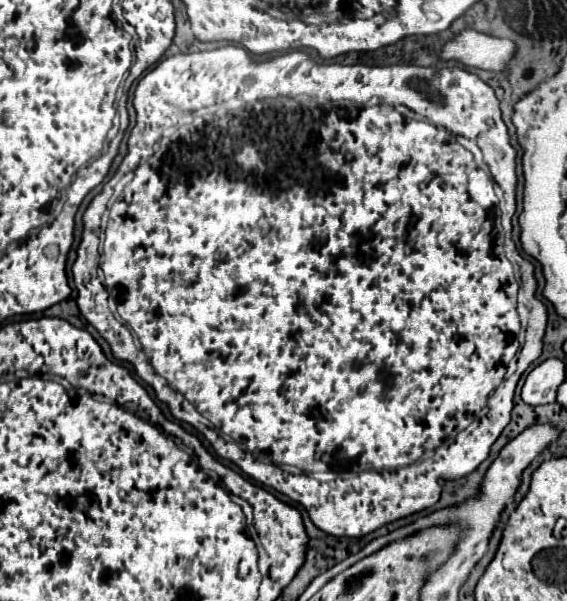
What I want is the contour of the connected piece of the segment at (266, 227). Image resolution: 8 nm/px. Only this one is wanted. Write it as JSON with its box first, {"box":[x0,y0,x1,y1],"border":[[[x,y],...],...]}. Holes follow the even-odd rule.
{"box":[73,46,547,538],"border":[[[225,46],[225,48],[217,48],[217,50],[207,50],[207,52],[195,52],[195,54],[177,54],[177,56],[169,56],[169,58],[163,58],[163,60],[161,60],[161,62],[159,62],[159,64],[157,64],[157,68],[153,68],[153,70],[149,70],[149,72],[147,72],[147,74],[145,74],[145,76],[143,76],[143,78],[141,78],[141,80],[139,80],[139,84],[137,84],[137,88],[135,88],[135,94],[133,94],[133,106],[135,106],[135,112],[137,112],[137,122],[135,122],[135,126],[133,126],[133,130],[131,130],[131,134],[129,134],[129,142],[127,142],[127,154],[125,154],[125,158],[123,158],[123,162],[121,162],[121,166],[119,166],[119,168],[117,168],[117,174],[115,174],[115,178],[111,178],[111,180],[109,180],[109,182],[107,182],[107,184],[105,184],[105,186],[103,186],[103,190],[101,190],[101,194],[97,194],[97,196],[95,196],[95,198],[93,198],[93,200],[91,200],[91,202],[89,202],[89,206],[87,206],[87,210],[85,210],[85,214],[83,214],[83,234],[81,234],[81,244],[79,244],[79,248],[77,248],[77,260],[75,260],[75,264],[73,264],[73,282],[75,282],[75,288],[77,288],[77,294],[79,294],[79,296],[77,296],[77,306],[79,306],[79,312],[81,312],[81,316],[83,316],[83,318],[85,318],[85,320],[87,320],[87,322],[89,322],[89,324],[91,324],[91,326],[93,326],[93,328],[97,328],[97,332],[99,332],[99,334],[101,334],[101,338],[105,338],[105,340],[107,340],[107,344],[109,344],[109,348],[111,348],[111,352],[113,352],[113,356],[115,356],[115,358],[117,358],[117,360],[123,360],[123,362],[129,362],[129,364],[133,364],[133,368],[135,368],[135,372],[137,372],[137,376],[139,376],[139,378],[141,378],[141,380],[143,380],[143,382],[147,382],[147,384],[149,384],[149,386],[151,386],[151,388],[153,388],[153,390],[155,390],[155,394],[157,394],[157,398],[159,398],[159,400],[161,400],[161,402],[165,402],[165,404],[167,404],[167,406],[169,406],[169,410],[171,410],[171,414],[173,414],[173,416],[175,416],[175,418],[177,418],[177,420],[183,420],[183,422],[187,422],[187,424],[191,424],[191,426],[193,426],[193,428],[195,428],[195,430],[199,430],[199,432],[201,432],[201,434],[203,434],[203,436],[205,436],[205,438],[207,438],[207,440],[209,440],[209,444],[211,444],[211,446],[213,446],[213,450],[215,450],[215,452],[217,452],[217,456],[221,456],[221,458],[225,458],[225,460],[229,460],[229,462],[233,462],[233,464],[237,464],[237,466],[239,466],[239,468],[241,468],[241,470],[243,470],[243,472],[245,472],[245,474],[247,474],[247,476],[249,476],[249,478],[253,478],[253,480],[255,480],[255,482],[257,482],[257,484],[261,484],[261,486],[265,486],[265,488],[273,488],[273,490],[277,490],[277,492],[281,492],[281,494],[285,494],[285,496],[289,496],[289,498],[291,498],[291,500],[293,500],[293,502],[297,502],[297,504],[301,504],[301,506],[303,506],[303,508],[305,508],[305,510],[307,510],[307,512],[309,512],[309,518],[311,518],[311,520],[313,520],[313,524],[315,524],[315,526],[317,526],[317,528],[319,528],[319,530],[323,530],[323,532],[325,532],[325,534],[331,534],[331,536],[337,536],[337,538],[339,538],[339,536],[349,536],[349,538],[361,538],[361,536],[367,536],[367,534],[371,534],[371,532],[375,532],[375,530],[377,530],[377,528],[381,528],[381,526],[385,526],[385,524],[391,524],[391,522],[395,522],[395,520],[401,520],[401,518],[405,518],[405,516],[409,516],[409,514],[415,514],[415,512],[421,512],[421,510],[427,510],[427,508],[431,508],[431,506],[435,506],[435,504],[437,504],[437,500],[439,500],[439,496],[441,496],[441,486],[443,486],[443,482],[447,482],[447,480],[457,480],[457,478],[463,478],[463,476],[467,476],[467,474],[471,474],[471,472],[473,472],[473,470],[475,470],[475,468],[477,468],[477,466],[479,466],[479,464],[481,464],[481,462],[483,462],[483,460],[485,460],[485,458],[487,458],[487,456],[489,456],[489,448],[491,448],[491,444],[493,444],[493,442],[495,442],[495,440],[497,440],[497,438],[499,438],[499,434],[501,434],[501,432],[503,432],[503,428],[505,428],[505,426],[507,426],[507,422],[509,422],[509,420],[511,420],[511,408],[513,408],[513,392],[515,392],[515,386],[517,386],[517,382],[519,382],[519,376],[521,376],[521,374],[523,374],[523,372],[525,372],[525,370],[527,370],[527,366],[529,366],[529,364],[531,364],[531,362],[535,362],[535,360],[537,360],[537,358],[539,358],[539,356],[541,356],[541,348],[543,348],[543,334],[545,334],[545,326],[547,326],[547,308],[545,308],[545,304],[543,304],[543,302],[541,302],[541,300],[537,300],[537,298],[535,298],[535,290],[537,290],[537,282],[535,282],[535,276],[533,276],[533,266],[531,266],[531,264],[529,264],[529,262],[527,262],[527,260],[523,260],[523,262],[521,262],[521,274],[523,274],[523,278],[521,278],[521,300],[527,300],[527,308],[529,308],[529,326],[527,326],[527,330],[525,330],[525,344],[523,344],[523,346],[521,346],[521,350],[519,350],[519,342],[517,342],[517,338],[515,338],[515,334],[519,334],[519,328],[521,328],[521,326],[519,326],[519,318],[517,318],[517,282],[515,282],[515,276],[513,276],[513,266],[511,266],[511,262],[509,262],[509,260],[507,260],[507,258],[505,258],[505,254],[503,254],[503,246],[501,246],[501,244],[499,244],[499,242],[501,242],[501,240],[499,240],[499,238],[497,238],[497,236],[495,236],[495,222],[497,222],[497,218],[499,218],[499,214],[501,214],[501,212],[499,212],[499,208],[497,208],[497,198],[499,198],[499,202],[507,202],[507,204],[513,204],[513,210],[515,210],[515,186],[517,186],[517,178],[515,178],[515,150],[513,150],[513,148],[511,148],[511,144],[509,144],[509,134],[507,134],[507,126],[505,126],[505,124],[503,124],[503,120],[501,120],[501,110],[499,110],[499,100],[497,100],[497,96],[495,96],[495,92],[493,92],[493,88],[491,88],[491,86],[489,86],[489,84],[485,84],[485,82],[483,82],[483,80],[481,80],[481,78],[479,78],[479,76],[475,76],[475,74],[471,74],[471,72],[467,72],[467,70],[463,70],[463,68],[459,68],[459,66],[451,66],[451,68],[441,68],[441,70],[437,70],[437,68],[433,68],[433,66],[431,66],[431,68],[423,68],[423,66],[413,66],[413,64],[391,64],[391,66],[365,66],[365,64],[353,64],[353,66],[345,66],[345,64],[317,64],[317,62],[313,62],[313,60],[311,60],[311,58],[309,58],[309,56],[307,56],[307,54],[303,54],[303,52],[297,52],[297,50],[293,50],[293,52],[285,52],[285,54],[281,54],[281,56],[277,56],[277,58],[273,58],[273,60],[269,60],[269,62],[263,62],[263,64],[255,64],[255,62],[253,62],[253,60],[251,60],[251,58],[249,58],[249,54],[247,54],[247,52],[245,52],[245,50],[243,50],[243,48],[237,48],[237,46]],[[453,134],[459,134],[459,136],[465,136],[465,138],[469,138],[469,140],[473,140],[473,142],[475,142],[475,144],[477,144],[477,146],[479,146],[479,148],[481,148],[481,152],[483,152],[483,162],[485,162],[485,164],[487,164],[487,166],[489,166],[489,172],[491,172],[491,176],[493,176],[493,180],[491,180],[491,178],[489,178],[489,176],[487,176],[487,174],[485,174],[485,172],[483,172],[483,170],[481,170],[481,168],[479,168],[479,166],[477,166],[477,164],[475,164],[475,160],[473,160],[473,154],[471,154],[471,152],[469,152],[469,150],[465,150],[465,148],[463,148],[463,146],[461,146],[461,144],[459,144],[459,142],[457,142],[457,140],[455,140],[455,138],[453,138]],[[157,140],[159,140],[159,148],[157,148],[157,150],[155,150],[155,152],[154,152],[154,145],[155,145],[155,142],[157,142]],[[141,159],[142,159],[142,160],[143,160],[143,159],[146,159],[146,160],[147,160],[147,162],[145,162],[145,164],[141,164],[141,166],[137,166],[137,164],[139,164],[139,163],[140,163],[140,162],[141,162]],[[133,170],[135,170],[135,178],[133,178],[133,180],[131,180],[131,182],[129,182],[129,184],[127,184],[127,186],[125,186],[125,190],[123,190],[123,194],[121,194],[121,196],[119,196],[119,198],[117,198],[117,200],[115,200],[115,204],[113,204],[113,206],[111,206],[111,210],[109,210],[109,224],[107,224],[107,230],[105,230],[105,242],[100,242],[100,241],[101,241],[101,240],[100,240],[100,236],[99,236],[99,230],[101,230],[101,216],[103,216],[103,212],[105,212],[105,210],[107,210],[107,205],[108,205],[108,202],[109,202],[109,200],[110,200],[110,199],[111,199],[111,197],[112,197],[112,195],[113,195],[113,186],[115,186],[115,184],[117,184],[117,180],[119,180],[119,181],[120,181],[120,180],[121,180],[121,178],[123,178],[123,176],[125,176],[125,175],[126,175],[126,174],[127,174],[127,173],[128,173],[128,172],[131,172],[131,171],[133,171]],[[135,336],[136,336],[136,337],[137,337],[137,338],[139,338],[139,342],[140,342],[140,343],[141,343],[141,348],[139,348],[139,347],[138,347],[138,348],[137,348],[137,346],[135,346],[135,344],[133,344],[133,338],[134,338],[134,337],[135,337]],[[517,350],[519,350],[519,356],[517,356],[517,370],[515,370],[515,372],[513,372],[513,374],[511,374],[511,376],[509,376],[509,378],[507,378],[507,380],[503,380],[503,378],[505,378],[505,370],[507,370],[507,364],[509,364],[509,360],[511,360],[511,358],[513,358],[513,356],[515,356],[515,352],[517,352]],[[485,404],[487,404],[487,414],[483,414],[483,416],[481,416],[481,418],[479,418],[479,424],[477,424],[477,428],[473,428],[473,430],[471,430],[471,432],[469,432],[469,434],[467,434],[467,436],[463,436],[463,440],[457,440],[457,434],[459,434],[459,430],[465,430],[465,428],[469,428],[469,426],[471,426],[471,424],[473,424],[473,422],[475,422],[475,420],[477,420],[477,414],[479,414],[479,412],[481,412],[481,410],[483,410],[483,408],[485,408]],[[281,466],[293,466],[293,468],[297,468],[297,470],[299,470],[299,472],[303,472],[303,474],[293,474],[293,472],[287,472],[287,470],[283,470],[283,468],[281,468]],[[325,470],[333,470],[333,472],[335,472],[335,474],[337,474],[337,478],[335,478],[335,480],[331,480],[331,482],[319,482],[319,480],[315,480],[315,478],[311,478],[311,476],[309,476],[309,474],[313,474],[313,472],[325,472]]]}

